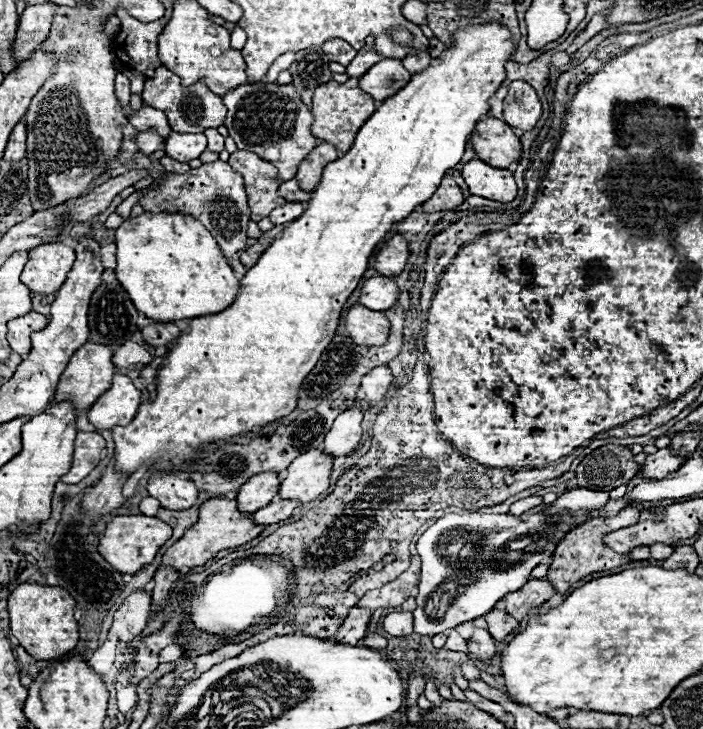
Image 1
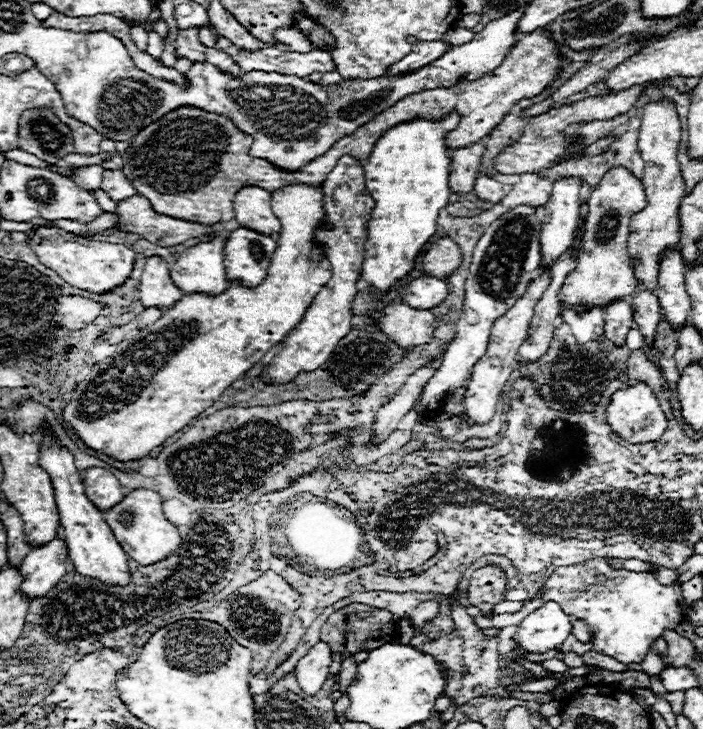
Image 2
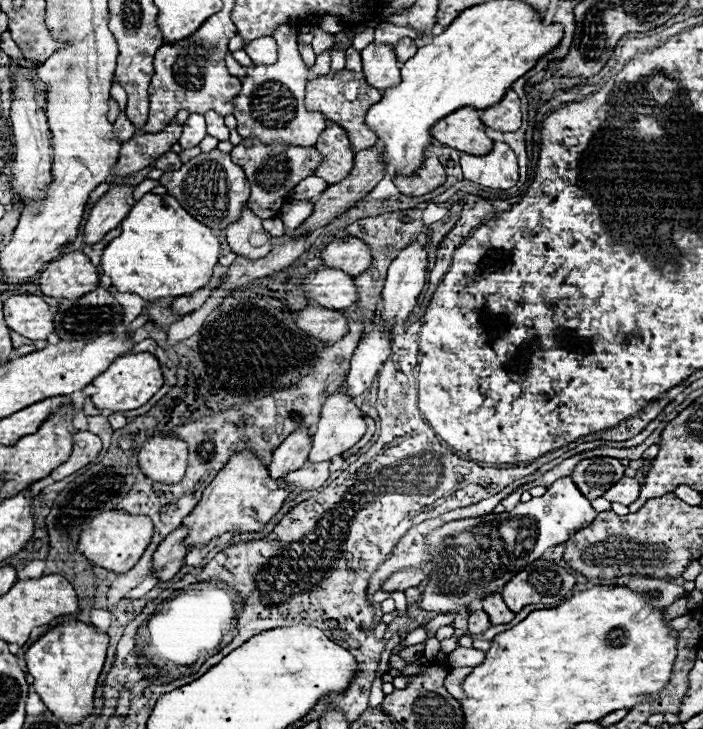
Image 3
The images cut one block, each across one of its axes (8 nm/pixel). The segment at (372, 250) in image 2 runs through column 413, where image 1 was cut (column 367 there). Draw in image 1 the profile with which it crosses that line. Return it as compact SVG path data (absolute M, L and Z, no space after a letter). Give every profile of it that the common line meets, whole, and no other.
M496 22L486 24L486 26L462 28L460 32L456 32L454 42L448 46L448 50L440 58L434 58L432 64L424 72L418 72L418 74L412 76L412 80L410 80L410 84L406 88L402 88L400 92L396 92L396 96L390 96L388 100L382 102L380 108L376 108L376 112L358 130L352 148L346 154L342 154L338 160L326 164L326 168L322 172L322 180L316 186L316 190L312 192L312 198L308 200L308 206L306 206L304 214L300 218L296 218L294 222L290 222L290 224L284 226L284 230L274 238L274 242L260 256L260 260L240 280L240 290L238 290L238 296L232 302L232 306L228 306L228 310L218 312L218 314L192 318L190 326L188 326L188 332L180 332L180 336L176 338L176 344L170 346L170 350L166 352L164 362L162 362L162 366L158 370L154 398L142 400L136 418L128 426L116 426L116 428L112 428L114 442L116 442L116 456L114 456L114 470L116 472L130 476L130 474L138 472L144 466L160 470L160 472L166 472L166 470L170 470L174 466L180 466L180 464L196 460L200 456L200 452L208 444L216 444L216 442L228 440L228 438L238 436L238 434L252 432L254 428L266 426L266 424L270 424L274 420L280 420L280 418L288 416L298 406L298 390L300 390L304 378L312 372L312 368L320 360L322 352L332 342L332 338L336 334L336 328L338 328L338 322L340 322L340 316L342 316L342 310L344 310L344 304L352 296L352 292L356 290L356 286L358 286L360 278L364 276L364 272L368 270L368 262L370 262L376 246L384 240L384 236L392 230L392 226L396 222L404 220L416 206L420 206L426 200L430 200L432 194L436 192L436 188L440 186L440 180L446 174L446 170L454 168L460 162L460 158L464 154L464 146L468 142L468 136L474 132L476 122L486 116L486 112L488 112L488 100L500 88L500 84L504 80L504 64L510 60L510 56L512 56L514 50L516 50L516 46L510 42L510 32L504 26L496 24Z

